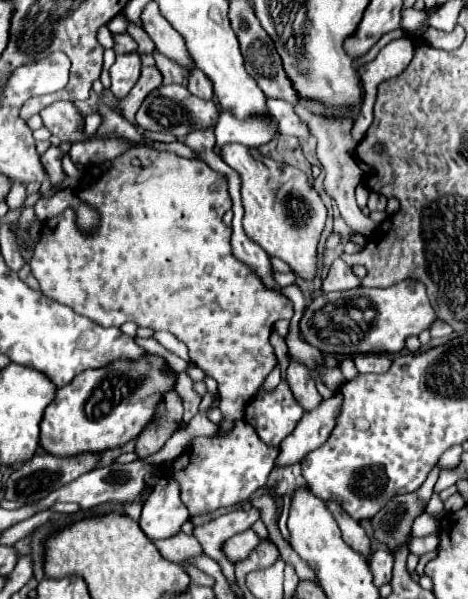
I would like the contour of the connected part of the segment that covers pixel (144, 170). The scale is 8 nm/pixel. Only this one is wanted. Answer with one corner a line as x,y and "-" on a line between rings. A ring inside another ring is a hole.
135,147
131,151
127,151
125,155
101,165
101,167
91,167
87,169
83,181
79,183
77,187
77,197
85,203
89,203
91,207
95,207
99,213
101,213
101,223
99,223
99,229
93,233
93,235
83,235
77,227
75,227
75,211
73,209
65,209
61,215
45,221
41,225
41,239
37,241
35,245
35,253
33,253
33,259
31,259
31,273
35,275
35,279
39,281
39,287
41,287
41,293
51,297
53,301
61,303
61,305
67,305
71,307
75,313
103,325
103,327
121,327
123,323
127,321
133,321
137,323
139,327
151,327
155,331
169,331
173,333
177,339
181,339
187,347
189,347
189,353
191,353
191,359
195,361
197,367
201,367
209,377
213,377
219,385
219,395
221,395
221,403
219,403
219,409
223,411
225,415
225,425
231,425
231,421
243,417
243,407
245,403
257,393
259,385
263,383
263,379
275,369
277,365
277,357
275,357
275,351
269,343
269,335
271,335
271,329
275,325
275,321
279,319
291,319
293,317
293,303
281,293
281,291
275,291
275,289
269,289
265,287
265,283
261,281
261,277
249,267
245,265
243,261
239,261
233,251
231,251
231,243
229,243
229,237
231,237
231,229
227,225
223,225
221,217
225,211
231,209
231,199
229,199
229,193
227,193
227,179
223,175
219,175
217,171
209,169
203,161
199,159
185,159
177,153
171,153
171,151
157,151
153,147
-
133,157
137,157
141,161
139,167
135,167
131,161

